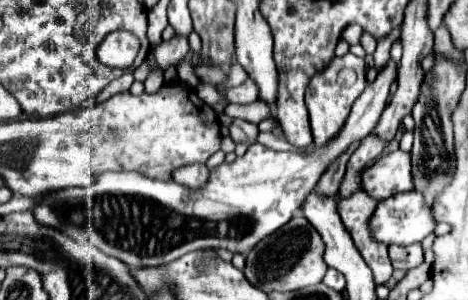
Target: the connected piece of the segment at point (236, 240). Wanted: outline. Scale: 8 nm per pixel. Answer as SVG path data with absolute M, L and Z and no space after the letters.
M389 61L377 79L365 87L347 117L347 125L343 125L339 137L327 149L315 149L313 145L305 153L277 153L255 143L231 165L223 163L211 171L207 185L197 191L189 191L175 181L155 181L133 171L109 171L99 175L87 189L61 189L39 197L33 215L41 225L55 227L79 243L91 243L103 253L121 259L131 269L167 265L189 251L215 247L247 255L255 243L283 227L295 215L303 197L307 197L339 153L345 153L351 143L375 129L387 107L395 71L397 65Z

